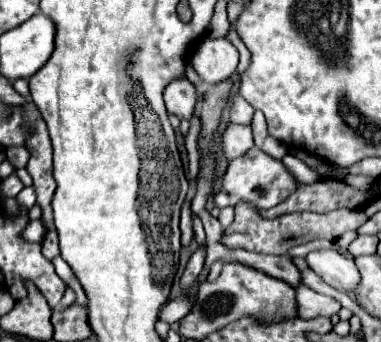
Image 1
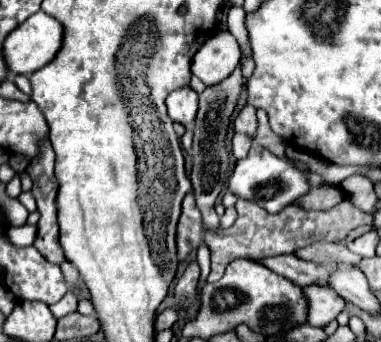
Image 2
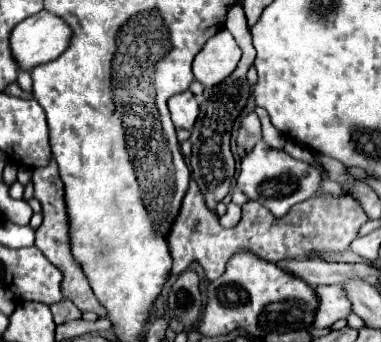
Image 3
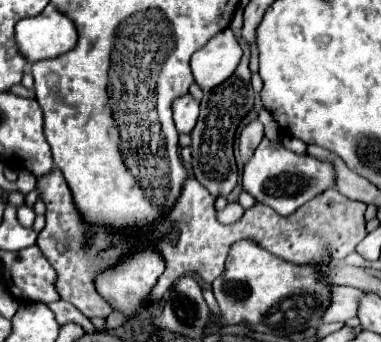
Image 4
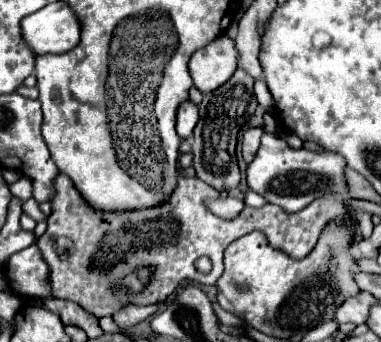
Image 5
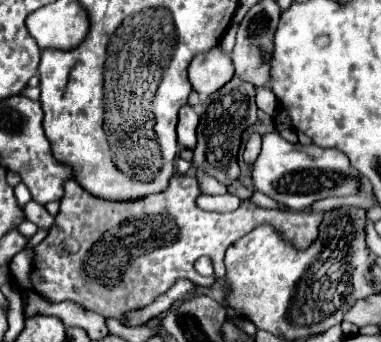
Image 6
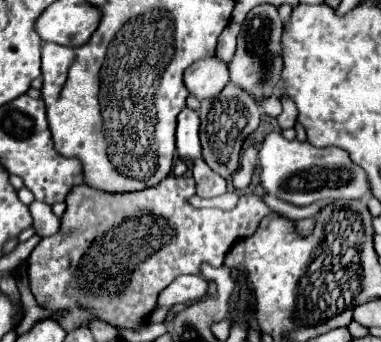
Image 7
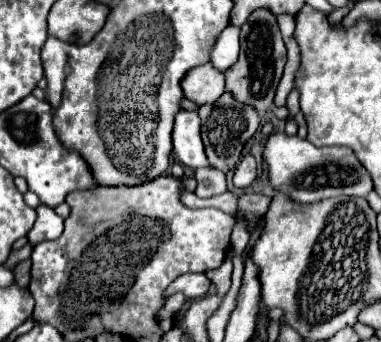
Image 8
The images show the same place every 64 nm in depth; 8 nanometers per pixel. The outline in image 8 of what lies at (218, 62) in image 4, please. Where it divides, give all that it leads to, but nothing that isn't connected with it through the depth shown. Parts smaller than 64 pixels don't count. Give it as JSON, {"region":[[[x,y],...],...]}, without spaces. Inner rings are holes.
{"region":[[[202,64],[196,66],[192,70],[188,70],[188,74],[182,80],[182,90],[184,96],[192,102],[200,104],[210,104],[214,100],[218,100],[222,96],[222,92],[226,90],[224,84],[224,72],[216,72],[216,68],[212,68],[212,64]]]}

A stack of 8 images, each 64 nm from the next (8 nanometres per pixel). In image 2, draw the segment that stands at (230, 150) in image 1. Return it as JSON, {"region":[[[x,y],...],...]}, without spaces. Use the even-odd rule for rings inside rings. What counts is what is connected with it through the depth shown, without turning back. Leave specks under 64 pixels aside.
{"region":[[[234,132],[234,136],[232,136],[232,156],[234,158],[244,158],[248,154],[250,146],[252,146],[252,138],[248,134]]]}

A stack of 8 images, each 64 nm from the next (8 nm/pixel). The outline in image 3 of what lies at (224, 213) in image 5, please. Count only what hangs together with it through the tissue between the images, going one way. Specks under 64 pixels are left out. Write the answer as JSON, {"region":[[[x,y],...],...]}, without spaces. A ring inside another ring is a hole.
{"region":[[[228,204],[226,214],[220,216],[220,224],[226,226],[226,228],[230,228],[230,226],[236,226],[238,220],[240,220],[240,206],[236,206],[236,204]]]}

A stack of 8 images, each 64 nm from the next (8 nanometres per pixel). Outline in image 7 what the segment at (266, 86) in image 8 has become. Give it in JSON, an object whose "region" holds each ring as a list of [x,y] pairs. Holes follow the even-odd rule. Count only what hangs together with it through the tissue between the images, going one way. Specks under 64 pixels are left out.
{"region":[[[260,4],[248,12],[242,30],[240,40],[236,48],[236,56],[230,60],[230,80],[250,92],[256,100],[274,94],[274,88],[280,80],[282,60],[280,60],[280,34],[282,34],[282,20],[278,16],[278,8],[272,8],[272,4]]]}

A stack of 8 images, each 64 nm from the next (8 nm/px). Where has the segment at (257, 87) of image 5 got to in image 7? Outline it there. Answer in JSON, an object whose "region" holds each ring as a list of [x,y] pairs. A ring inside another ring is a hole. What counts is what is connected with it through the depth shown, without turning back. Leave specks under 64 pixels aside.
{"region":[[[275,96],[262,100],[260,102],[260,106],[263,108],[265,114],[275,118],[278,117],[282,112],[281,101]]]}

